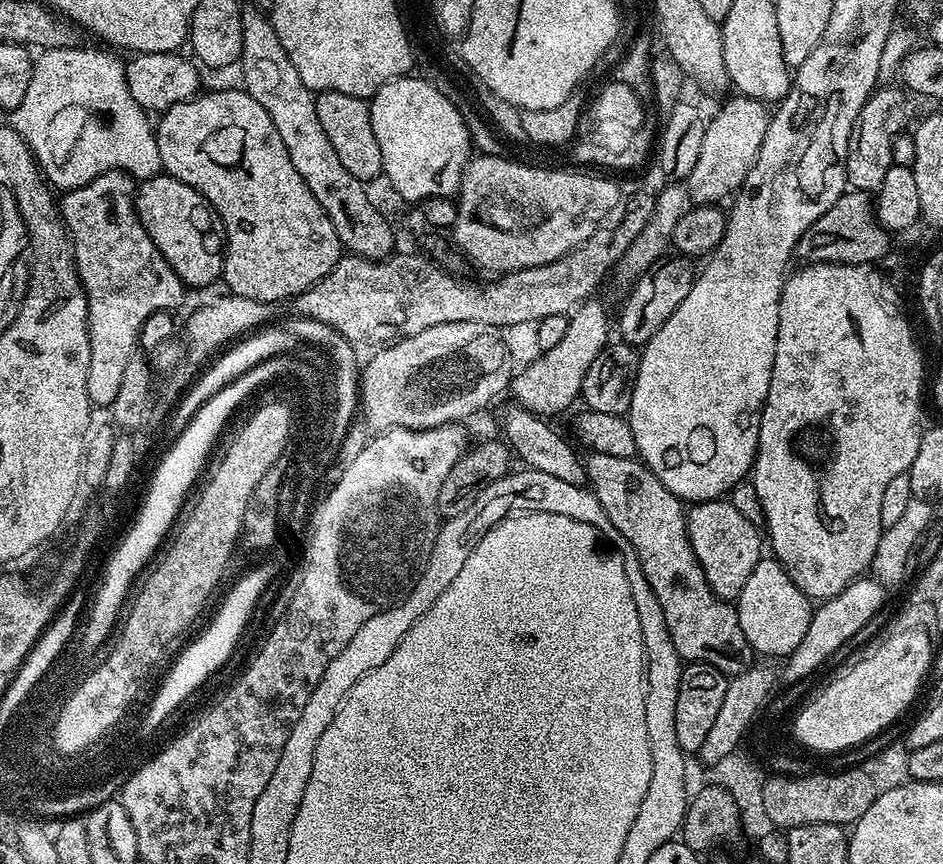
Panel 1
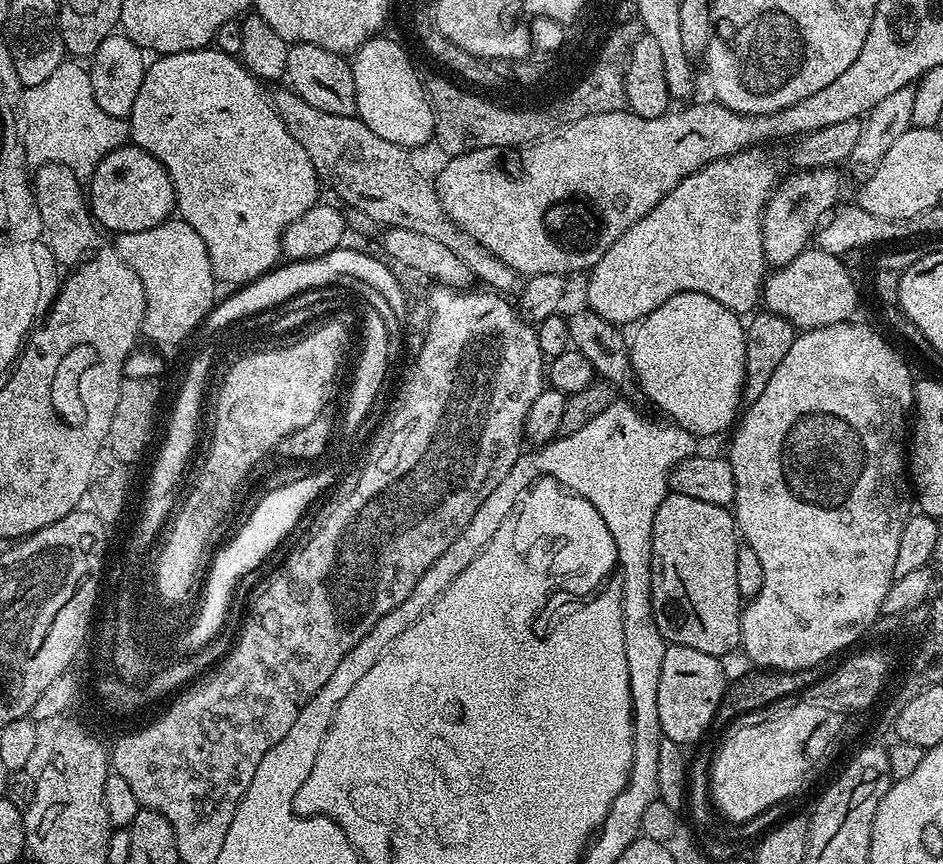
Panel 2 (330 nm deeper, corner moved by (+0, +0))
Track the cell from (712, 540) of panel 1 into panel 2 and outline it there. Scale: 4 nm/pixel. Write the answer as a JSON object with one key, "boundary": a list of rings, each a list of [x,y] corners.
{"boundary":[[[669,491],[667,498],[654,514],[652,535],[652,609],[658,634],[669,644],[690,646],[724,658],[727,652],[741,647],[740,614],[742,597],[738,590],[738,550],[742,546],[735,515],[728,508],[714,506],[714,502],[702,502],[698,498],[686,498],[686,494]]]}

